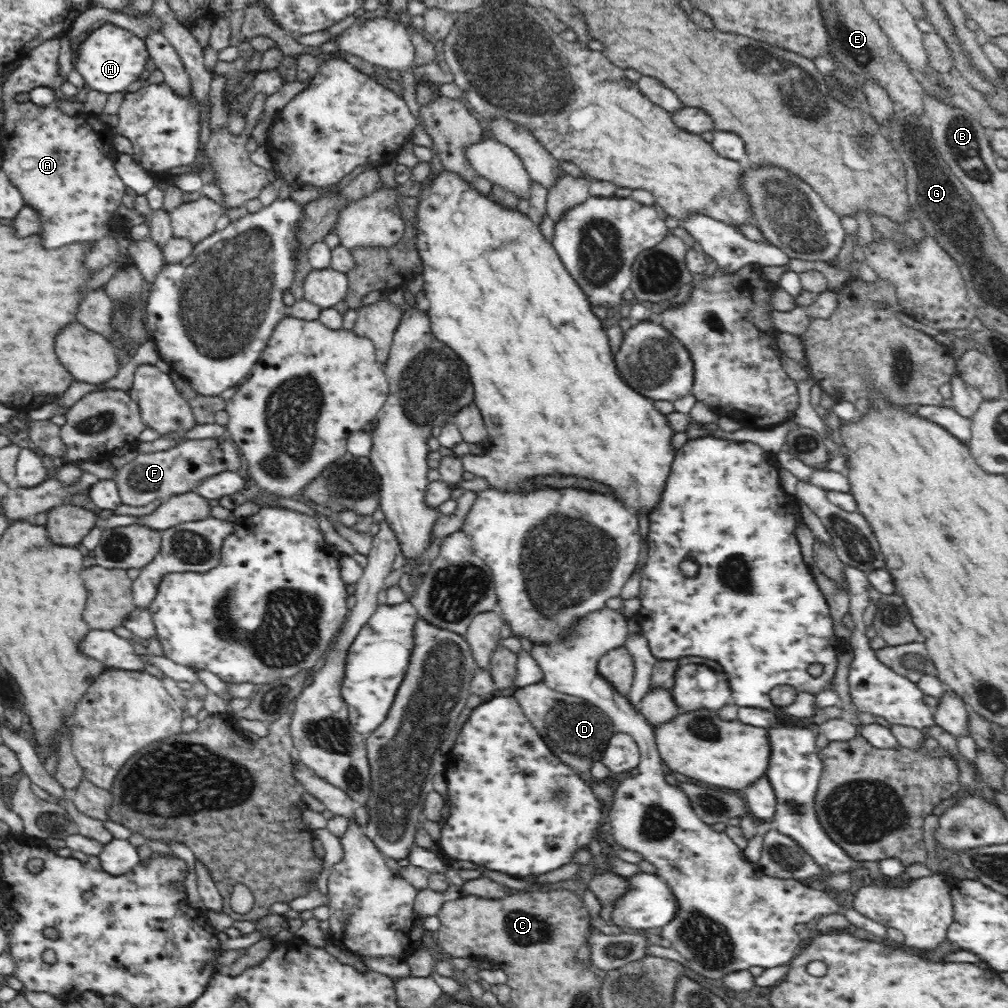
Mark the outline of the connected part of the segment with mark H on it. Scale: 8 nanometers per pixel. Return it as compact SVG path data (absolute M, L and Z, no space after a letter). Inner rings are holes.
M102 23L82 44L76 56L75 69L84 77L85 85L105 94L123 92L145 76L149 52L146 43L129 29L112 23Z

